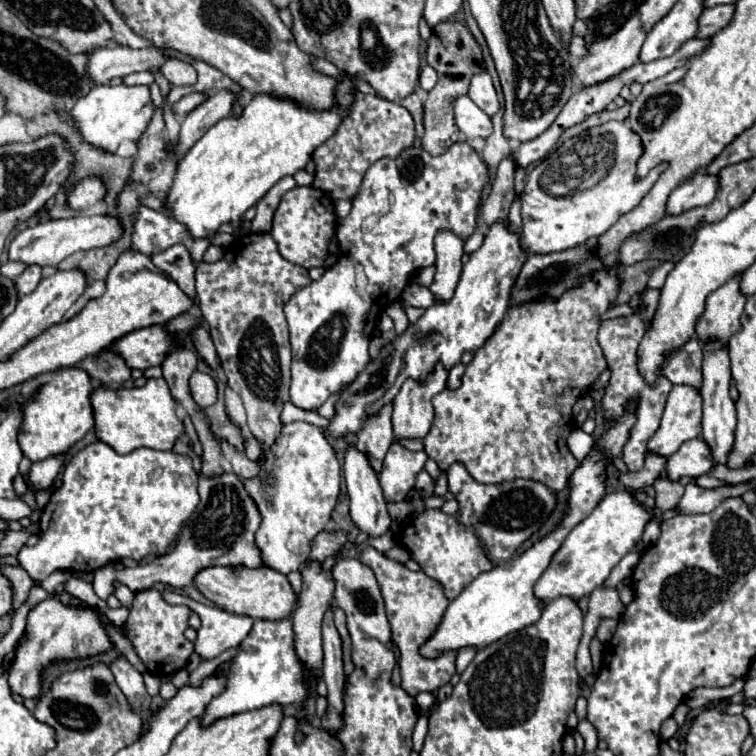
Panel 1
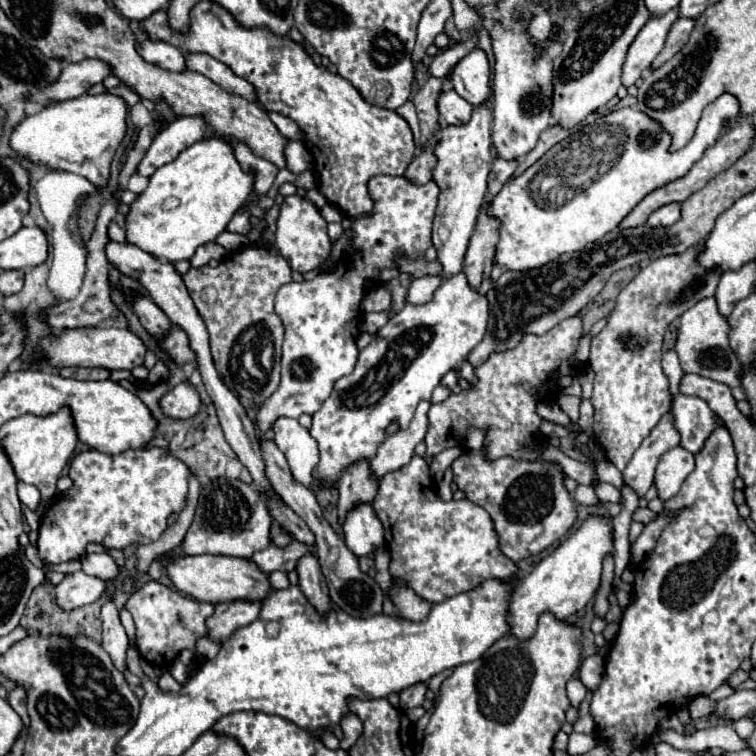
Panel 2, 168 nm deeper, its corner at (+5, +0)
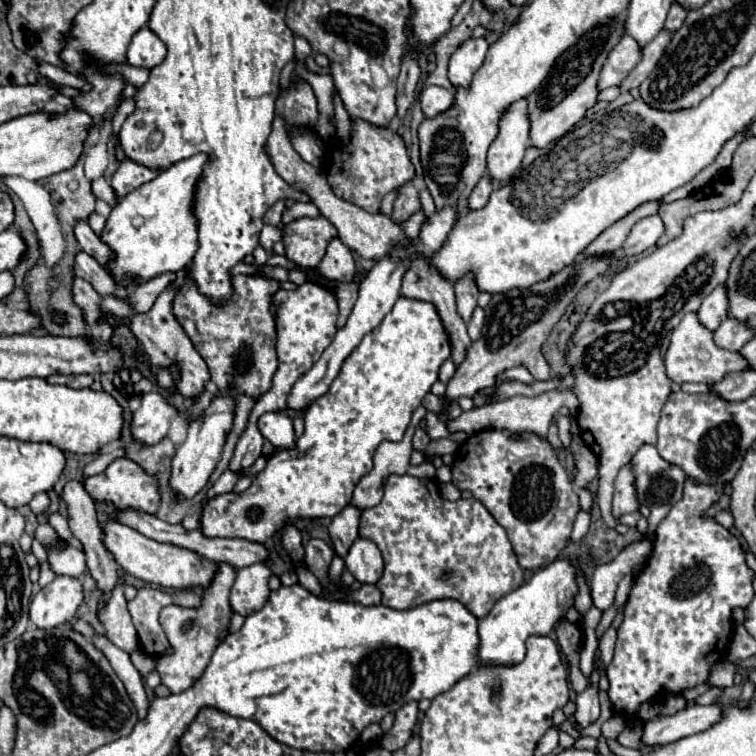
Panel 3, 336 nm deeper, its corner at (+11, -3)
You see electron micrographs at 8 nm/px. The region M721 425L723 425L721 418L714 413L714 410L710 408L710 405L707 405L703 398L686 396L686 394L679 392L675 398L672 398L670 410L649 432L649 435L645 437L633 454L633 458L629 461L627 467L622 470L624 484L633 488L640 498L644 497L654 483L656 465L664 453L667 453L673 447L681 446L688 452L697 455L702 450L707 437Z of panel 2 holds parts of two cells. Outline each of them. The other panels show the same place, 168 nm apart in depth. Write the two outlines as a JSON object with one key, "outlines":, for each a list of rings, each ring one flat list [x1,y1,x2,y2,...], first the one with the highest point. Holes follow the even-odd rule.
{"outlines":[[[679,394,672,398,671,408,673,424,679,432,679,446,688,452,698,454,707,437,714,429,723,425,721,418,700,397]],[[668,411,641,442,627,467,622,470,624,484,633,488,640,498,644,497,654,483,659,458,673,447,678,447,679,442,680,435,673,424,672,412]]]}

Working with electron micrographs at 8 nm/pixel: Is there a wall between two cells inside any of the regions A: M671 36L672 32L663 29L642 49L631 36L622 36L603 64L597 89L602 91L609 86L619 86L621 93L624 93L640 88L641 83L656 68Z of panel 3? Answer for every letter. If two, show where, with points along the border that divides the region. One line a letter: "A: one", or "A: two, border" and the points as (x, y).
A: two, border (642, 49), (637, 63), (618, 85)

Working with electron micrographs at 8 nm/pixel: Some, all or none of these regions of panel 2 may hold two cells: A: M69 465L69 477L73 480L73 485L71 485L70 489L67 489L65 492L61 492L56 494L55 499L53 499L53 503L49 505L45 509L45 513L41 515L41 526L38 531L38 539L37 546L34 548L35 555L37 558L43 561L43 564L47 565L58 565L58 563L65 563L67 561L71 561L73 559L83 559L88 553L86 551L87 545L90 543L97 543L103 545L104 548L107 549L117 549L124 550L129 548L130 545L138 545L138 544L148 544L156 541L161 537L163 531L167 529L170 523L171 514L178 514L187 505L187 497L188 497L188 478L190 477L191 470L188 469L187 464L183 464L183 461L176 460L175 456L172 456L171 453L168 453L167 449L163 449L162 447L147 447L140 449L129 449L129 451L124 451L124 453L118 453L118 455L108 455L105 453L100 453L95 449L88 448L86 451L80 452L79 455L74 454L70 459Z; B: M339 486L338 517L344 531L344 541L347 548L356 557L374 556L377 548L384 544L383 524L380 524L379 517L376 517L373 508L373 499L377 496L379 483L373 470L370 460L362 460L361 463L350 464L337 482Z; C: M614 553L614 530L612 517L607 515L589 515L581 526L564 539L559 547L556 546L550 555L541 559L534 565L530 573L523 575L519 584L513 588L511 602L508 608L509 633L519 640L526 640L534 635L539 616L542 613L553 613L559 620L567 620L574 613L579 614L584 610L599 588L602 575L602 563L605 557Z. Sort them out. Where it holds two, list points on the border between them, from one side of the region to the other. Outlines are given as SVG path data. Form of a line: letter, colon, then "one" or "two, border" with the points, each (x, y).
A: one
B: two, border (371, 502), (357, 502), (345, 514), (342, 524)
C: one

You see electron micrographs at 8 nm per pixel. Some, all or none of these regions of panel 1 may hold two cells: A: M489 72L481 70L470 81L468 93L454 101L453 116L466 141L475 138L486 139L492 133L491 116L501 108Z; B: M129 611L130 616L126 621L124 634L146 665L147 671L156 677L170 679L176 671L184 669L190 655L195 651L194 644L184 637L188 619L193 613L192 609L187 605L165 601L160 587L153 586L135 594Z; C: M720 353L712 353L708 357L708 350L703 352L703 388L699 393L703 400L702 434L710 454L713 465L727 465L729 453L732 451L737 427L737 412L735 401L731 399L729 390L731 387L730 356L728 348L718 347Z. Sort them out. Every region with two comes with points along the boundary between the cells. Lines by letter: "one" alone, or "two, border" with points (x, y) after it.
A: two, border (466, 94), (478, 105), (490, 116)
B: one
C: one

